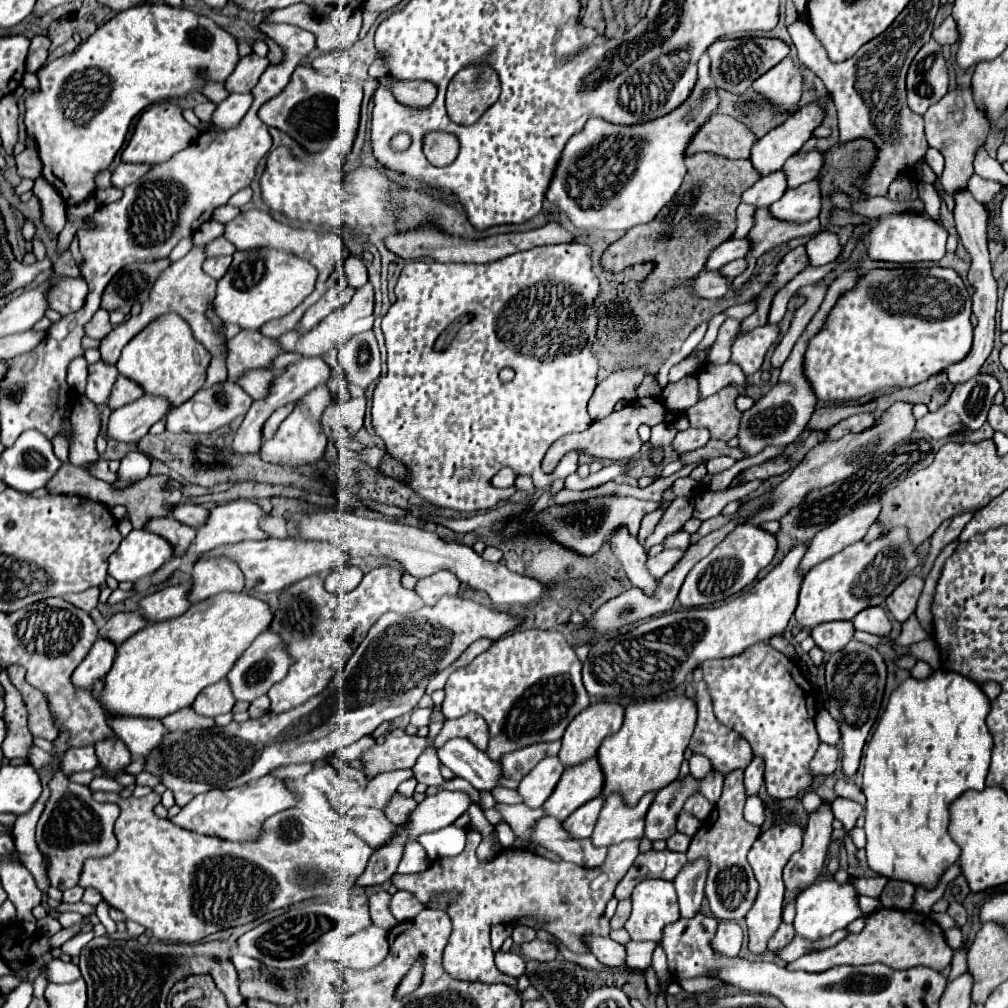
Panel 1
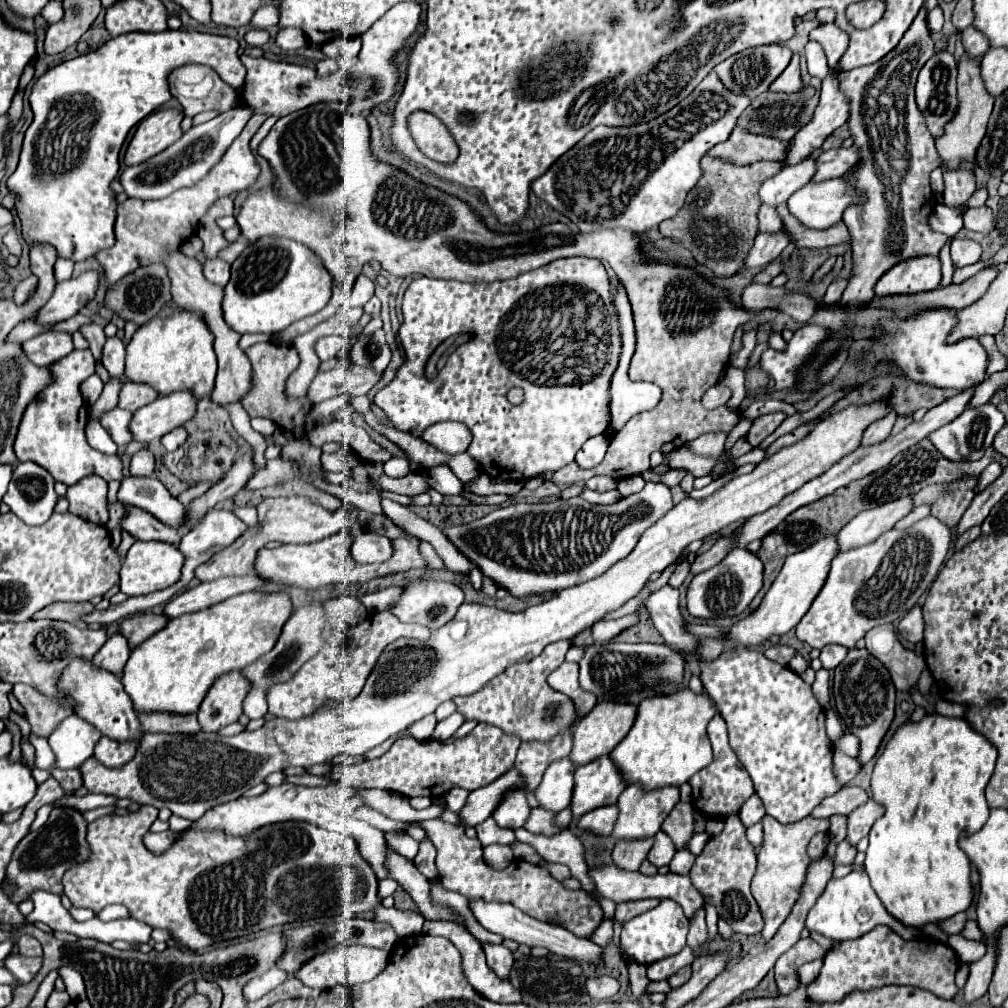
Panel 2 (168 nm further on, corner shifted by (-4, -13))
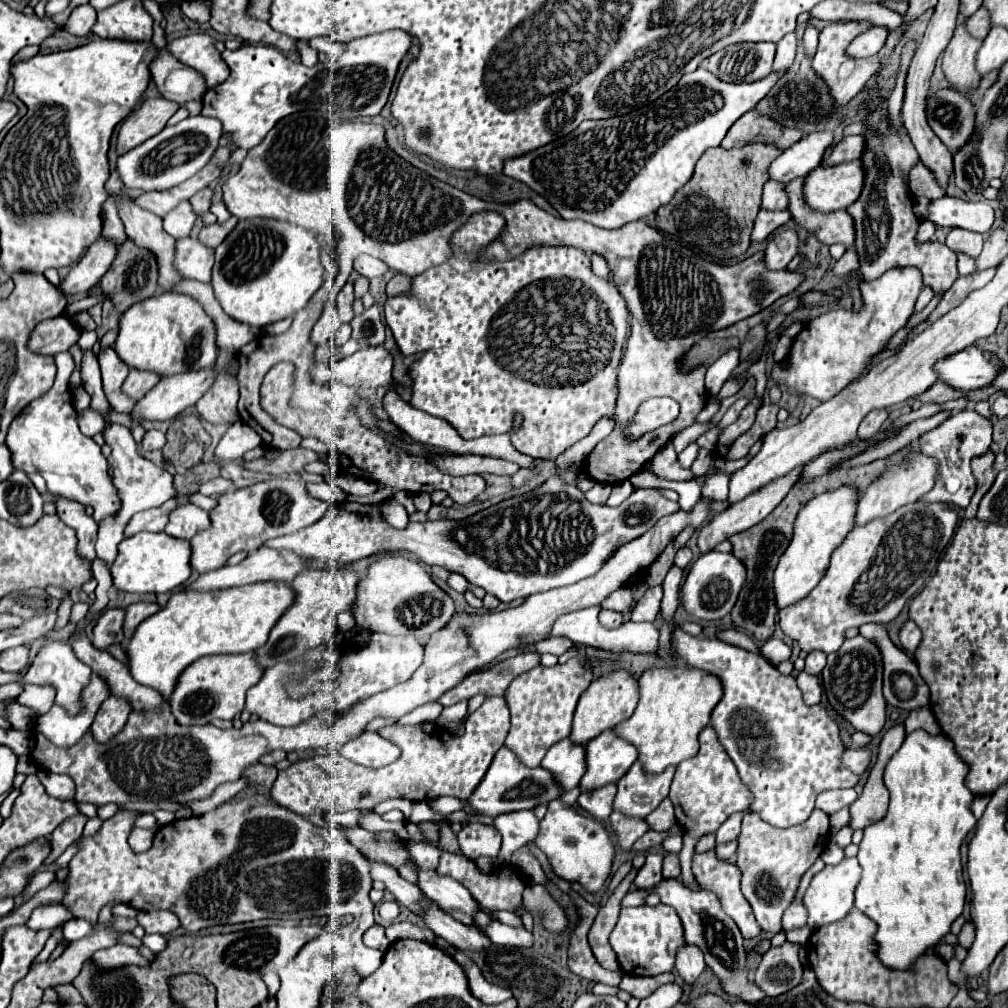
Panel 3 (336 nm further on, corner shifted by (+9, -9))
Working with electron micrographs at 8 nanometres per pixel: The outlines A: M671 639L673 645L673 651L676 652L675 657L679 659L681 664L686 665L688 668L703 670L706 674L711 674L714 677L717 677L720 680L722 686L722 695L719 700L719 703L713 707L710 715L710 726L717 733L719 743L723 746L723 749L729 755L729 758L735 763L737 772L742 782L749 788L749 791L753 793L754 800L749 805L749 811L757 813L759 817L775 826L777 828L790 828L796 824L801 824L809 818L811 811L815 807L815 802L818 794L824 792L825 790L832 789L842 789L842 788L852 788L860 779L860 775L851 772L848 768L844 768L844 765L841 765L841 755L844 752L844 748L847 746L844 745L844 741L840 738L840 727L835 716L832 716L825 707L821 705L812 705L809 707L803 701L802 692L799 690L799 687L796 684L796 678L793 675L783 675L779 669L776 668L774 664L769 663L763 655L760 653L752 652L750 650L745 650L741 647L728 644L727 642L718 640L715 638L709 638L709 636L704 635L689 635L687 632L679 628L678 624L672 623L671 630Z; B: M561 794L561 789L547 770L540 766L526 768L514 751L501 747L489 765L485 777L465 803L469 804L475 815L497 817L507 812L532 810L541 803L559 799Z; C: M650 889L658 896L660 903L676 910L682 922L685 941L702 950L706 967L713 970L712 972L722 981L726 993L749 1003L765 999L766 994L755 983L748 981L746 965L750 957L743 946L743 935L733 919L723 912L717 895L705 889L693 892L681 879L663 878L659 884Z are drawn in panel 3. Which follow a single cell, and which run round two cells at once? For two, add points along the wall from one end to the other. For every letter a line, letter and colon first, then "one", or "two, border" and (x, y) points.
A: one
B: one
C: one

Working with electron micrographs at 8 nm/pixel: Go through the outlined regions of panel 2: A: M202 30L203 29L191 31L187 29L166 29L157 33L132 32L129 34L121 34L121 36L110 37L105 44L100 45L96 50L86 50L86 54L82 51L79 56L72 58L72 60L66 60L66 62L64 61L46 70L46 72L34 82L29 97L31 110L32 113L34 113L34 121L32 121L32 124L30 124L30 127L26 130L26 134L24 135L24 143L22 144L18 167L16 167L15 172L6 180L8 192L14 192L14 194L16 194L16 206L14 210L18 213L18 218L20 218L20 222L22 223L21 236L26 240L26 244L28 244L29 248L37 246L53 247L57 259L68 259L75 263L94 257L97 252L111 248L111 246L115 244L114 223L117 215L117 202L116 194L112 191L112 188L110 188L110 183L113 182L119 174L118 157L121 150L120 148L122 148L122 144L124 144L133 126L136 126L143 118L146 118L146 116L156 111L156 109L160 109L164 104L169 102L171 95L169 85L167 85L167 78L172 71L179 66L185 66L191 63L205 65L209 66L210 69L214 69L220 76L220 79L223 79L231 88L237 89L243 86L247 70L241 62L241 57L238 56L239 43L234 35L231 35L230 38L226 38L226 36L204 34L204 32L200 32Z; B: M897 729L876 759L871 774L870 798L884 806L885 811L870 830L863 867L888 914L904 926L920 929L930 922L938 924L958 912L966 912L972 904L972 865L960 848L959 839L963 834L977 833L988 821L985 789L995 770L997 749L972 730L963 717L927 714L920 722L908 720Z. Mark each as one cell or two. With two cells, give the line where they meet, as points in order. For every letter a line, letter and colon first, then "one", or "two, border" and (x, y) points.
A: one
B: one

